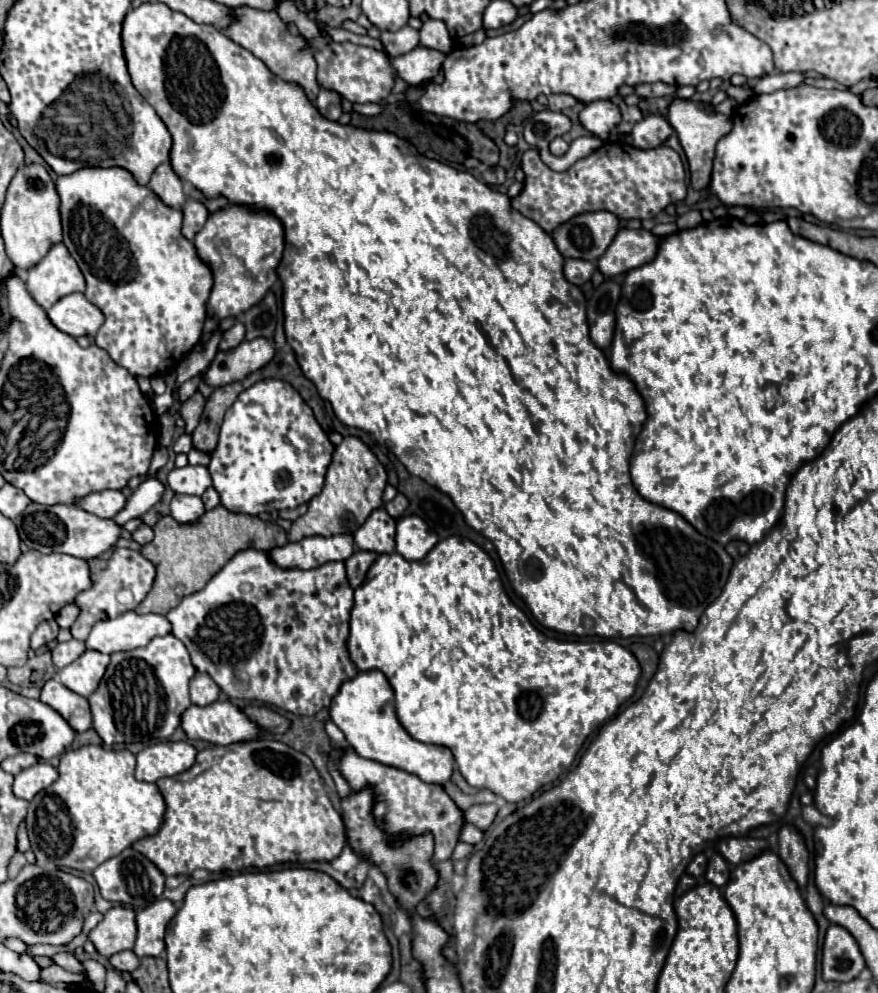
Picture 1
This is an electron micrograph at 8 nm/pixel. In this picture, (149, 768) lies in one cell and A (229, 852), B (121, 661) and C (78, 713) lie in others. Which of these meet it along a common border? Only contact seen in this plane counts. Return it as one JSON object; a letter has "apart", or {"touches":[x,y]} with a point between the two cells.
{"A":{"touches":[179,772]},"B":{"touches":[159,741]},"C":"apart"}

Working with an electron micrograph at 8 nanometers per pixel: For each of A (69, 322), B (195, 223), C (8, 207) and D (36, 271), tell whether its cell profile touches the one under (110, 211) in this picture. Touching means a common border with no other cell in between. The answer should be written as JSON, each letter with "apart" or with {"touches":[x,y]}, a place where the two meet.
{"A":{"touches":[100,312]},"B":{"touches":[181,227]},"C":{"touches":[59,208]},"D":{"touches":[76,264]}}

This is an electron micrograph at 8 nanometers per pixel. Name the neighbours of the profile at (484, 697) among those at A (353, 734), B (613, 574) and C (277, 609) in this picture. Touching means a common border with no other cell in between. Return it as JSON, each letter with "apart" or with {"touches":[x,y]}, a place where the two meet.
{"A":{"touches":[400,721]},"B":{"touches":[610,639]},"C":{"touches":[348,635]}}

